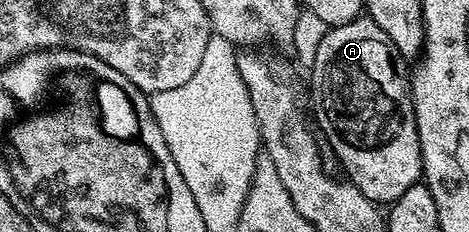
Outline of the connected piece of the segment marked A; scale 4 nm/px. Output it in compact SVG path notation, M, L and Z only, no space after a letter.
M360 17L360 18L357 18L357 19L354 19L354 20L353 20L353 21L349 21L349 22L348 22L348 23L346 23L346 24L345 24L345 25L341 25L341 26L340 26L340 27L333 27L333 28L330 28L330 29L328 29L328 30L327 30L327 32L326 32L326 33L325 33L325 37L324 37L324 39L322 39L322 41L321 41L321 45L320 45L320 47L318 47L318 48L317 48L317 57L316 57L316 58L315 58L315 60L314 60L314 61L313 61L313 65L312 65L312 66L311 66L311 68L309 68L309 75L311 75L311 103L312 103L312 105L313 105L313 106L315 106L315 119L316 119L316 120L315 120L315 119L314 119L314 122L315 122L315 123L316 123L316 124L317 124L317 127L318 127L318 123L317 123L317 122L319 122L319 127L320 127L320 128L319 128L319 127L318 127L318 130L319 130L319 131L320 131L320 132L321 132L321 135L322 135L322 131L321 131L321 130L323 130L323 135L324 135L324 136L323 136L323 135L322 135L322 138L323 138L323 139L324 139L324 140L325 140L325 143L326 143L326 139L325 139L325 138L327 138L327 143L328 143L328 145L329 145L329 146L331 146L331 151L332 151L332 153L333 153L333 154L335 154L335 155L336 155L336 157L337 157L337 158L339 158L339 163L340 163L340 165L341 165L341 166L343 166L343 171L344 171L344 173L343 173L343 172L342 172L342 174L343 174L343 175L344 175L344 176L346 176L346 178L347 178L347 179L348 179L348 180L349 180L349 182L350 182L350 183L352 183L352 185L354 185L354 187L356 187L356 188L357 188L357 190L358 190L358 191L360 191L360 193L362 193L362 195L363 195L363 196L364 196L364 197L366 197L366 198L367 198L367 200L369 200L369 201L370 201L370 203L374 203L374 204L376 204L376 205L390 205L390 204L392 204L392 203L396 203L396 202L397 202L397 200L398 200L398 199L399 199L399 198L400 198L400 197L401 197L401 193L405 193L405 189L409 189L409 188L410 188L410 187L412 187L412 185L413 185L413 184L414 184L414 183L418 183L418 182L420 182L420 179L421 179L421 176L422 176L422 173L423 173L423 162L422 162L422 161L421 161L421 149L420 149L420 148L419 148L419 138L418 138L418 137L417 137L417 127L416 127L416 121L415 121L415 103L414 103L414 102L413 102L413 101L412 101L412 100L411 100L411 85L410 85L410 82L409 82L409 75L408 75L408 72L406 72L406 73L405 73L405 72L403 72L403 67L402 67L402 65L403 65L403 66L404 66L404 64L403 64L403 63L402 63L402 62L401 62L401 56L400 56L400 53L399 53L399 50L397 50L397 48L395 48L395 46L394 46L394 45L392 45L392 43L391 43L391 42L390 42L390 41L389 41L389 37L385 37L385 33L384 33L384 32L383 32L383 30L381 30L381 29L377 29L377 25L376 25L376 24L375 24L375 23L374 23L374 22L373 22L373 20L371 20L371 19L369 19L369 18L366 18L366 17Z

